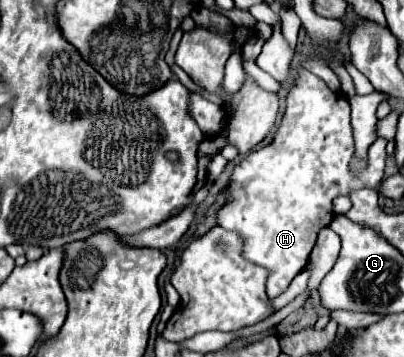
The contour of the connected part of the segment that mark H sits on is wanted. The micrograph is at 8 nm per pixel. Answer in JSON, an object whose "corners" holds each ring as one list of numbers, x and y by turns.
{"corners":[[302,70,292,90,286,96,286,114,282,116,282,124,278,126,272,144,256,152,250,152,240,164,236,164,236,170,228,182,228,204,222,210,218,210,218,224,226,230,240,234,244,242,242,258,250,260,252,264,264,266,270,272,266,282,268,298,280,296,288,288,292,278,306,268,318,232,324,226,328,226,334,218,332,200,336,196,348,194,354,188,362,186,376,188,380,184,386,160,386,140,378,138,370,146,368,166,358,178,352,176,348,168,352,156,354,156,354,136,352,136,348,100,342,94,328,90,324,80,318,78,316,74]]}

